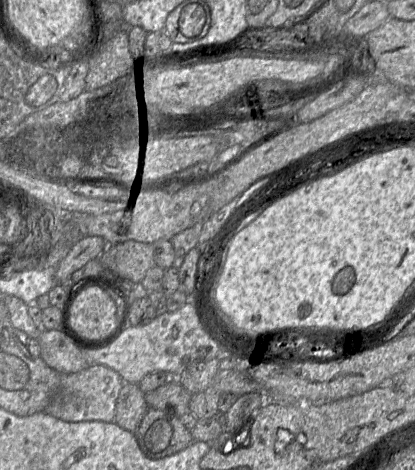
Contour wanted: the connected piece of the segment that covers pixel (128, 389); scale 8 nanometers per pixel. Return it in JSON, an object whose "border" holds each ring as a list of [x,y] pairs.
{"border":[[[124,383],[116,401],[114,422],[134,433],[147,410],[145,394],[139,385]]]}

